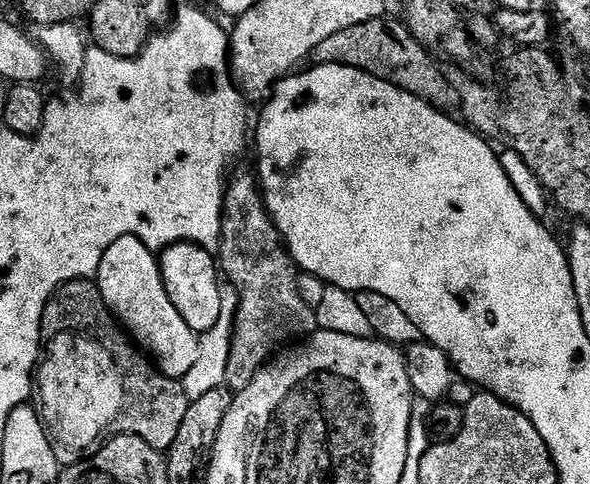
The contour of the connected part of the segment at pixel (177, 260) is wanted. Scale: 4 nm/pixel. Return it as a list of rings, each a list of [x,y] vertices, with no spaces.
[[[178,242],[164,249],[159,257],[159,266],[169,299],[185,323],[197,334],[210,331],[220,318],[221,279],[215,255],[194,243]]]

